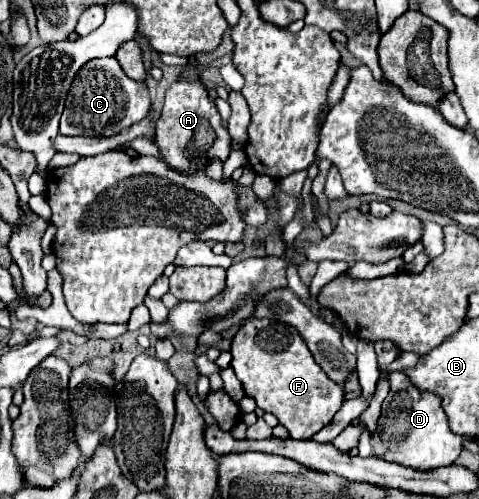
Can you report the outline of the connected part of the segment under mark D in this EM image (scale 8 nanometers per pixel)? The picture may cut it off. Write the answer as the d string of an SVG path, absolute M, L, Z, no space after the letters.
M402 371L388 373L390 391L382 403L382 415L378 419L378 431L372 435L374 453L386 461L394 461L414 469L436 469L452 465L460 451L460 435L454 435L446 423L446 415L440 407L440 397L432 391L418 391Z

